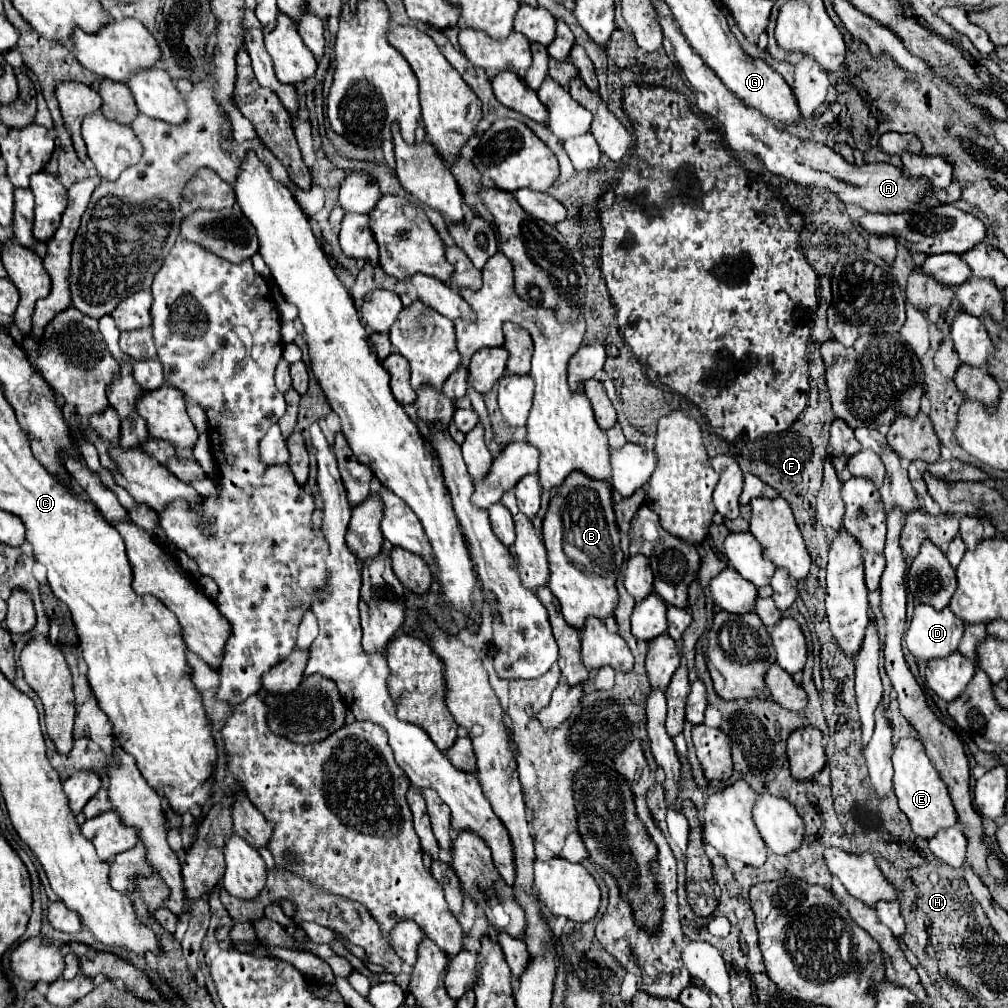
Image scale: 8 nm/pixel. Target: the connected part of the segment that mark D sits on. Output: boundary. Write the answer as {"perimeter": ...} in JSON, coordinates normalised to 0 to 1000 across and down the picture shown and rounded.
{"perimeter":[[[911,599],[899,625],[899,641],[909,653],[935,653],[950,643],[954,629],[956,619],[942,603],[931,607],[919,599]]]}

